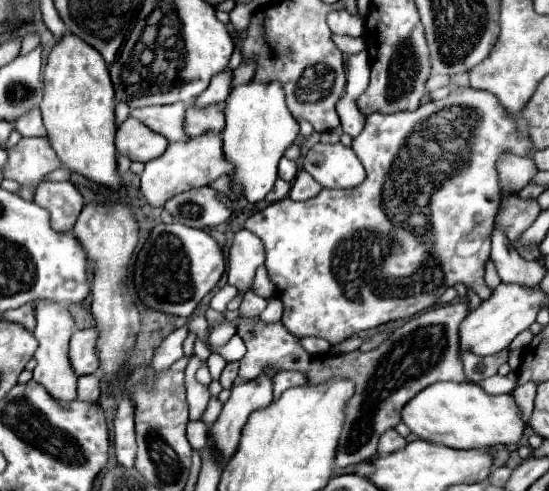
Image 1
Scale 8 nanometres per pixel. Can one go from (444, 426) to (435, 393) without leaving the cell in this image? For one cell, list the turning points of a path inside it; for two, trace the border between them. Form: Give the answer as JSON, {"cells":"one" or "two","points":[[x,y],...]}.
{"cells":"one","points":[[437,410]]}

